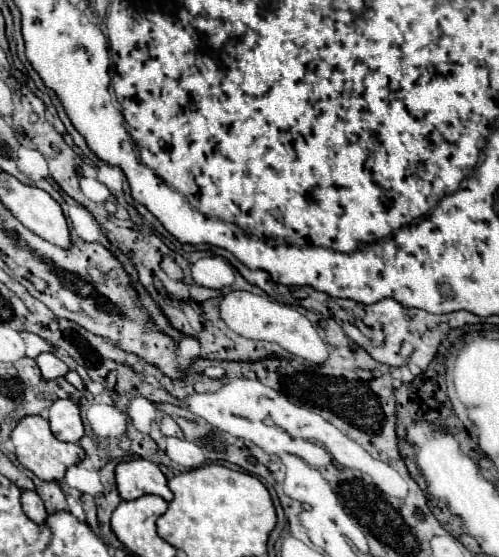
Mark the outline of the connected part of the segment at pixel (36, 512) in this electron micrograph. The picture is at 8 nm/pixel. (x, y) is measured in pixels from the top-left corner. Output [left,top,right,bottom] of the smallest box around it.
[21,492,47,526]

